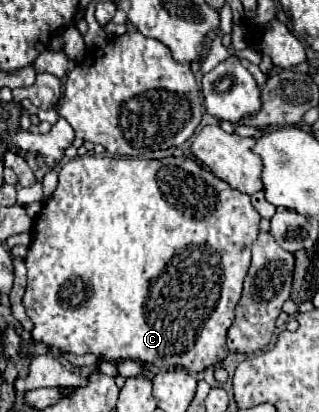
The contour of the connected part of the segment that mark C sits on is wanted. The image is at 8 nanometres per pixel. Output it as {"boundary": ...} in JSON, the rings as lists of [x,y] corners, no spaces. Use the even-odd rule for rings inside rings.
{"boundary":[[[87,154],[87,156],[81,156],[81,158],[73,158],[69,162],[63,164],[63,168],[59,170],[59,186],[55,188],[53,196],[43,204],[41,212],[35,216],[35,222],[33,222],[33,240],[29,244],[29,250],[27,250],[27,256],[25,256],[25,266],[27,266],[27,290],[25,290],[25,296],[23,296],[23,306],[25,306],[25,312],[27,316],[31,318],[33,322],[33,330],[31,330],[31,336],[39,342],[45,342],[45,344],[51,344],[63,352],[71,352],[71,354],[95,354],[99,360],[111,360],[111,362],[123,362],[123,360],[135,360],[135,362],[147,362],[147,364],[153,364],[161,370],[171,370],[171,368],[185,368],[189,372],[203,372],[211,366],[221,366],[225,356],[229,354],[227,350],[227,332],[229,332],[229,326],[233,324],[233,314],[235,314],[235,306],[241,298],[241,292],[243,292],[243,280],[245,280],[245,274],[249,270],[249,262],[251,262],[251,244],[255,242],[257,234],[259,234],[259,220],[261,216],[257,214],[257,210],[251,206],[251,200],[247,194],[241,194],[237,190],[233,190],[227,182],[219,180],[215,174],[211,174],[209,170],[205,170],[201,164],[197,164],[195,158],[191,156],[179,156],[179,158],[163,158],[163,160],[133,160],[133,158],[111,158],[111,156],[95,156],[95,154]]]}

